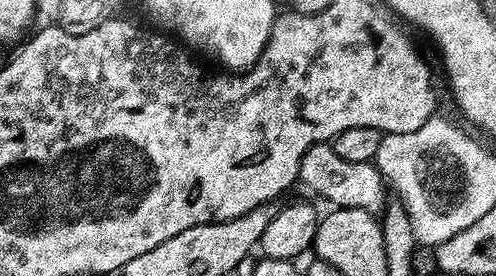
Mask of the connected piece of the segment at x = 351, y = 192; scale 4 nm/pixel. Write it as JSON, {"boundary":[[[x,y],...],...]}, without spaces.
{"boundary":[[[329,142],[316,144],[305,151],[303,162],[299,166],[297,178],[302,185],[305,183],[315,195],[322,196],[325,200],[330,200],[330,205],[339,208],[362,208],[363,210],[377,214],[384,209],[387,203],[387,195],[385,196],[387,181],[377,168],[376,163],[351,162],[350,164],[345,164],[343,158],[339,158],[339,154],[335,154],[333,145]]]}

